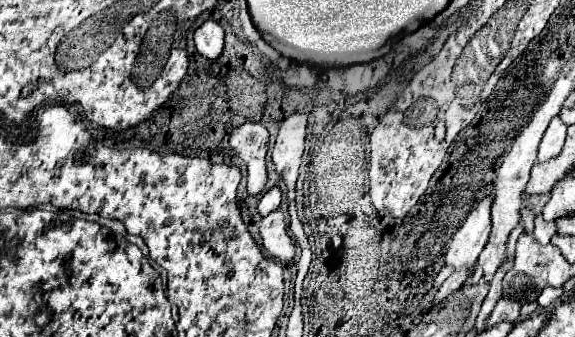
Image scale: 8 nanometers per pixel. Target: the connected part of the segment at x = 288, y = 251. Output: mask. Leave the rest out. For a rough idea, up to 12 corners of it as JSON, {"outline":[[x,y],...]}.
{"outline":[[283,211],[261,221],[261,239],[269,257],[291,261],[295,243]]}

